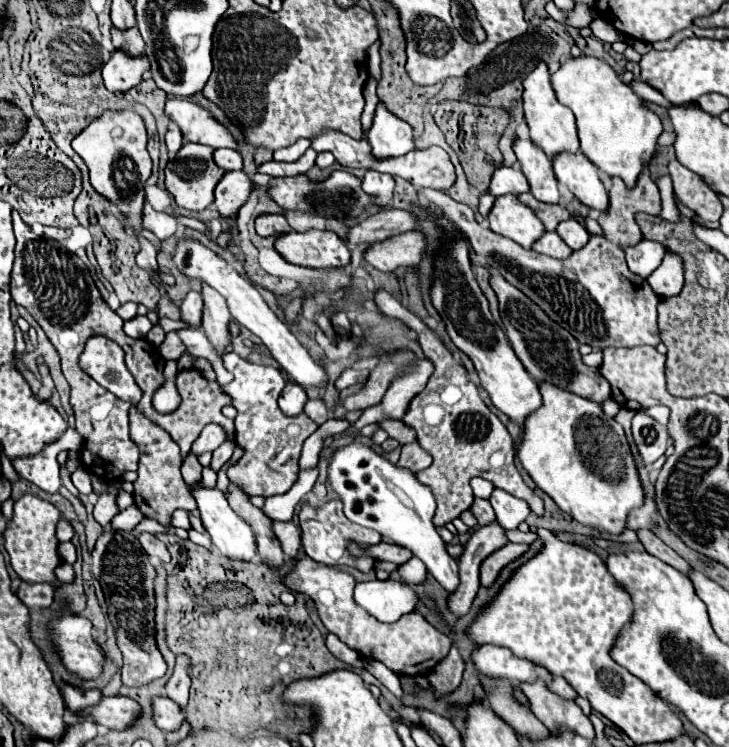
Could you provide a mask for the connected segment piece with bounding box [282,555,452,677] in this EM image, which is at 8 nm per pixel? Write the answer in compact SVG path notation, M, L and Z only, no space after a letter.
M308 555L296 557L292 571L282 579L282 583L292 591L292 593L304 593L308 595L318 609L318 615L324 623L324 627L334 633L342 643L346 643L350 649L354 649L362 657L376 659L384 663L388 669L392 669L396 675L428 675L438 661L442 661L448 651L450 651L450 637L436 627L432 627L422 613L412 611L404 615L396 623L380 623L374 619L366 609L356 605L354 601L354 587L356 579L340 571L336 567L322 565Z

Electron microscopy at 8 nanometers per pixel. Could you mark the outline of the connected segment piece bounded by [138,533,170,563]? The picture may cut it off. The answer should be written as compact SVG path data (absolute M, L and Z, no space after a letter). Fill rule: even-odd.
M142 533L142 535L138 537L138 541L140 541L142 549L144 549L148 555L154 555L154 557L158 557L158 559L164 561L164 563L170 561L170 553L168 553L166 545L164 545L162 541L158 541L154 535L150 535L150 533Z

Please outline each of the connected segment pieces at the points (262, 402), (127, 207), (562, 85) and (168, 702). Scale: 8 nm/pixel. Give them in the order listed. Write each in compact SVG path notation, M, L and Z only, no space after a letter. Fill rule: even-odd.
M226 353L224 367L234 375L232 383L222 385L222 391L232 399L236 407L236 443L246 451L244 457L226 469L230 483L240 487L246 495L282 495L298 479L298 459L302 443L318 429L306 413L288 417L278 407L278 395L286 385L286 379L276 367L254 365L236 353Z
M106 111L102 119L92 121L74 141L74 151L84 159L90 171L92 187L118 205L124 217L124 229L132 229L134 235L140 235L158 247L158 239L154 233L144 229L142 225L142 207L144 207L144 183L152 173L152 159L146 151L146 127L142 117L136 111ZM120 159L130 159L132 163L120 163Z
M580 55L580 57L568 57L566 63L560 65L560 69L550 77L552 87L556 91L556 97L562 105L570 107L576 117L576 129L580 137L580 151L606 175L610 177L622 177L628 187L632 187L640 175L640 171L650 165L650 159L656 151L658 135L662 133L662 123L656 113L642 107L640 97L620 81L616 71L604 63L602 59L594 55Z
M154 695L152 697L152 719L156 727L160 727L162 731L174 731L186 719L186 713L180 711L180 707L172 703L172 699Z

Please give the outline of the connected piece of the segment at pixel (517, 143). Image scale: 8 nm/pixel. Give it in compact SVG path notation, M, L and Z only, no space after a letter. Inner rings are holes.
M514 139L512 145L522 173L530 183L530 193L542 203L558 203L558 181L552 171L552 161L532 141Z

